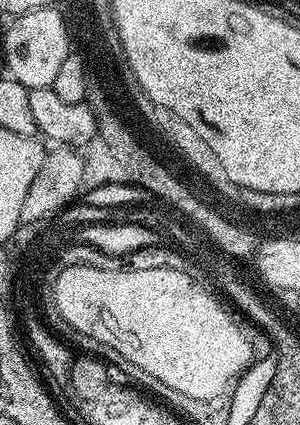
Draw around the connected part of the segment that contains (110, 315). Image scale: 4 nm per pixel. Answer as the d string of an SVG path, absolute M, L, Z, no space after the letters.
M85 265L67 266L62 274L55 279L52 299L55 301L55 307L58 309L58 315L67 321L75 331L81 331L84 335L89 335L92 339L97 339L108 347L115 347L123 359L131 359L137 369L147 371L147 375L155 375L159 383L171 387L171 391L179 391L179 395L191 395L191 399L210 399L216 397L225 397L227 391L225 388L240 375L252 362L251 347L247 339L243 339L243 333L240 331L240 324L233 322L234 314L230 311L217 309L213 301L209 301L206 293L200 293L194 286L185 285L181 277L177 277L177 272L173 270L151 270L141 271L132 267L122 267L115 271L96 270L95 267Z

